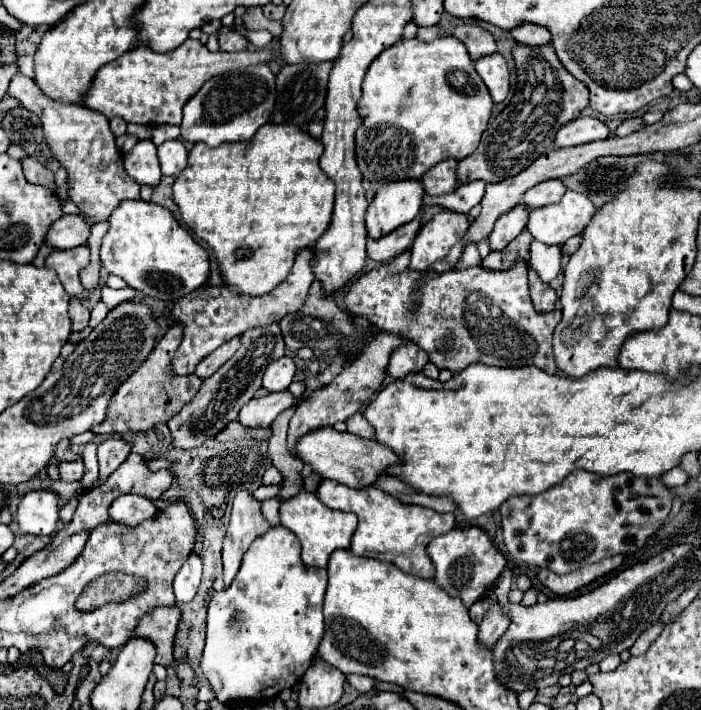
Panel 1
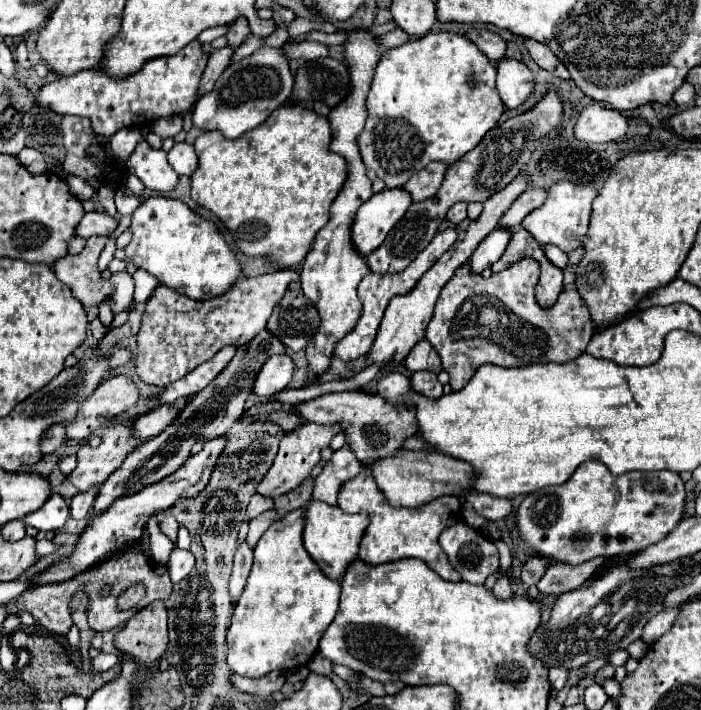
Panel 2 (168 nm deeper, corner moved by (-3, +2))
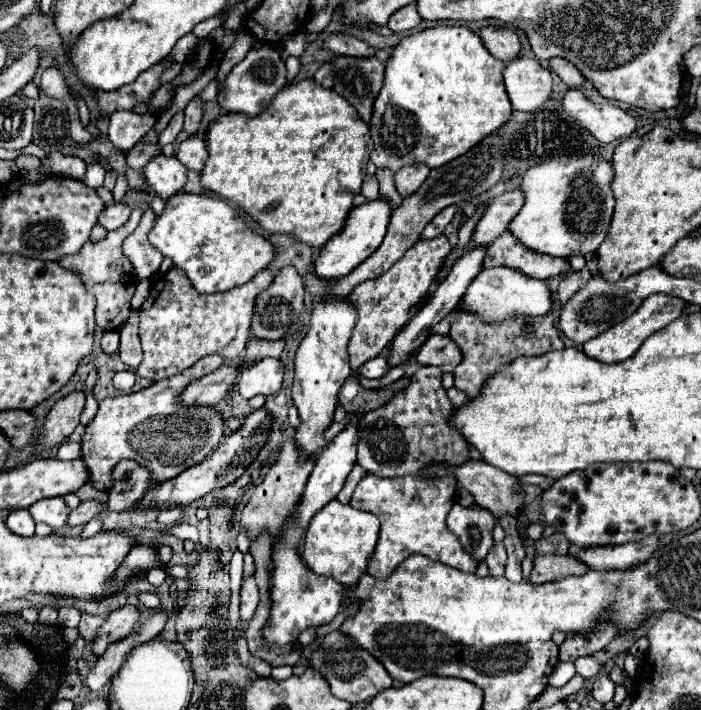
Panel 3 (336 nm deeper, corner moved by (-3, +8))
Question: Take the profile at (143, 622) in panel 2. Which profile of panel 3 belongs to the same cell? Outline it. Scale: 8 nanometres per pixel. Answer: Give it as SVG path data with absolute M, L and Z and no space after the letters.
M124 605L116 609L98 629L98 637L94 641L96 647L92 647L94 655L102 655L108 649L108 645L128 637L140 625L140 615L140 609L134 605Z

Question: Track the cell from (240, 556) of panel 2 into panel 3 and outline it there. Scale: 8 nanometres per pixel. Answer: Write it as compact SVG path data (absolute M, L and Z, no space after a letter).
M254 575L250 577L242 577L242 587L240 587L240 619L248 621L252 617L252 613L258 607L258 587L256 587L256 579Z

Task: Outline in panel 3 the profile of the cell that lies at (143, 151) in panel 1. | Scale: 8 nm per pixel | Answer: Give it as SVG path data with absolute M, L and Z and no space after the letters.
M160 153L144 165L144 177L150 189L166 201L182 191L186 183L186 169L176 157L166 157Z

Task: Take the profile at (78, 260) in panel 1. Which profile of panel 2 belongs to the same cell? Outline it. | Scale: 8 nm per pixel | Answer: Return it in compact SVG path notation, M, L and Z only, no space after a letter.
M90 237L80 255L68 255L54 263L58 279L68 283L72 295L84 307L98 307L114 293L114 285L108 279L102 279L98 269L98 257L104 245L106 237Z

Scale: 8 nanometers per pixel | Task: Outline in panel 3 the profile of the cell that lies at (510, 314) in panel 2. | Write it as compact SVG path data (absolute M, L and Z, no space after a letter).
M580 269L580 271L572 271L570 275L564 275L558 283L556 295L558 301L552 303L552 309L542 315L542 317L528 317L528 315L512 315L508 321L500 321L500 323L486 323L480 319L478 313L462 313L458 309L450 311L452 317L452 327L450 327L450 339L456 341L456 345L460 345L462 351L462 361L460 365L454 369L454 387L464 391L468 397L476 397L480 393L480 385L492 375L496 373L502 365L510 363L512 359L520 357L520 355L544 355L548 351L558 351L564 349L564 339L556 327L558 315L564 307L564 303L570 301L570 297L588 281L592 279L588 269Z

